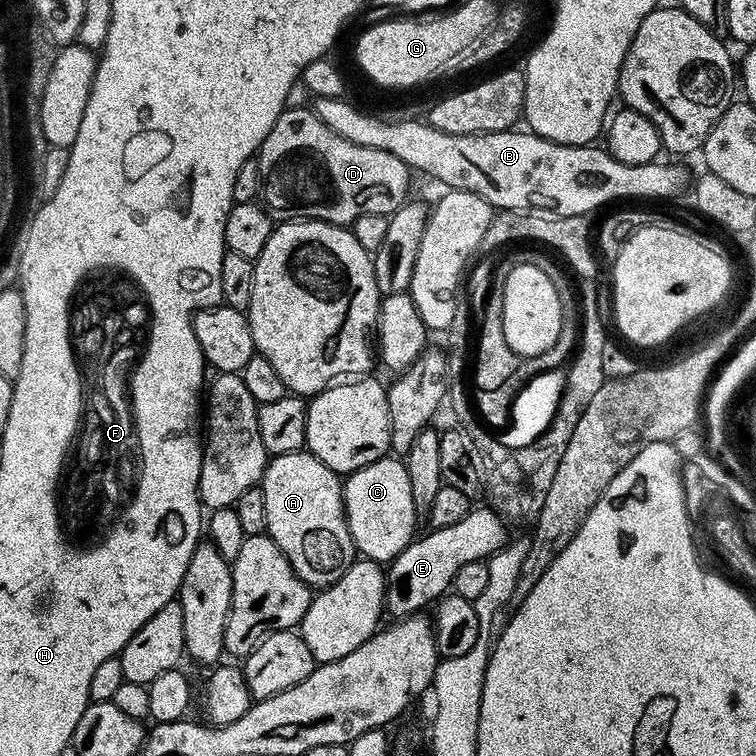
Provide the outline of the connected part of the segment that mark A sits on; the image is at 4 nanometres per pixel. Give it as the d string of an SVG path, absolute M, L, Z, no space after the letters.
M307 450L269 459L262 487L266 494L266 532L286 554L302 583L319 590L338 582L357 559L344 513L344 490L337 473Z

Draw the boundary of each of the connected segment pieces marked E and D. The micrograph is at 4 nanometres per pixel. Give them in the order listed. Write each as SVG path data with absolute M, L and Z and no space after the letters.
M473 507L466 518L454 526L442 526L419 535L403 548L386 568L384 607L392 618L403 618L419 613L424 607L440 599L452 588L452 579L466 562L487 561L495 552L505 547L509 539L505 521L491 507Z
M308 106L285 107L278 122L274 122L270 134L266 134L258 159L263 203L273 213L285 212L285 217L288 218L324 220L327 224L350 226L355 220L362 218L362 214L382 214L389 217L393 212L397 212L410 196L408 165L403 164L392 152L355 144L334 134L334 130L330 130L330 126L326 126L326 122L322 122L322 118L318 118L315 111Z

